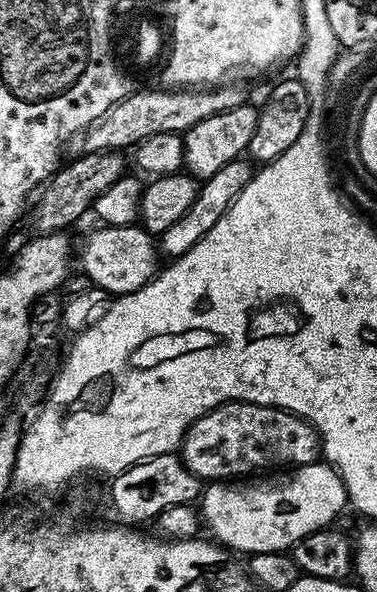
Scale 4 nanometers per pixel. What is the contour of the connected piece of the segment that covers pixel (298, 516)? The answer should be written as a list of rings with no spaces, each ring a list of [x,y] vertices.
[[[324,461],[313,462],[310,466],[299,466],[286,482],[274,486],[244,486],[241,480],[213,480],[202,489],[199,499],[199,513],[208,537],[230,552],[242,550],[245,556],[254,554],[276,554],[288,551],[303,536],[316,530],[326,529],[337,518],[341,509],[346,509],[345,485],[341,475]]]

